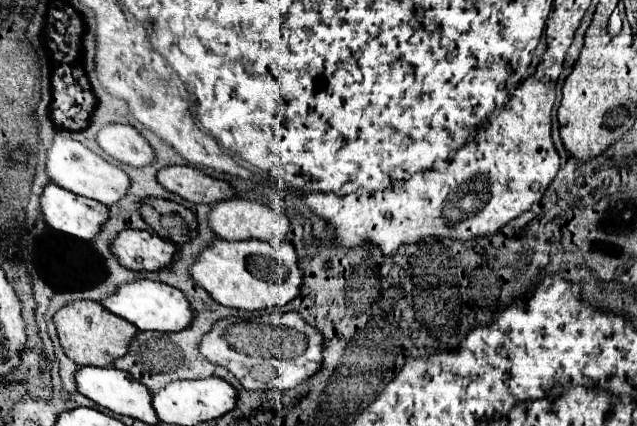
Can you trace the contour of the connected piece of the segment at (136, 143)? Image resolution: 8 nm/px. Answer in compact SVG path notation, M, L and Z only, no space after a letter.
M108 125L98 133L98 145L114 159L132 167L154 163L156 153L132 125Z

